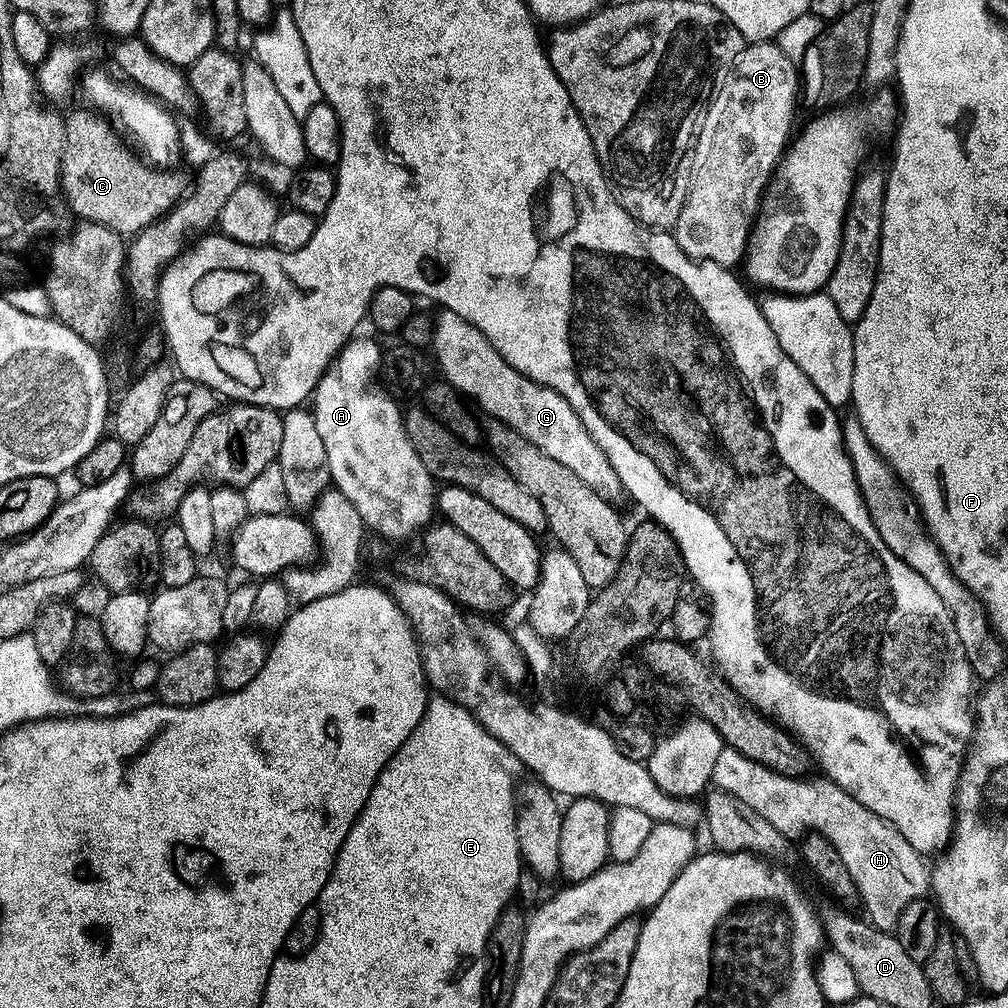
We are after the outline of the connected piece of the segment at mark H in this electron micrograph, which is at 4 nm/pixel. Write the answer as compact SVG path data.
M725 747L723 754L718 758L718 762L712 771L712 778L715 787L721 792L728 792L734 798L746 802L750 810L754 810L774 830L789 838L803 837L807 832L817 832L824 835L829 842L837 848L838 854L842 856L842 862L849 868L850 874L856 883L859 892L859 899L868 911L867 919L873 928L880 932L895 933L899 926L899 920L903 912L911 903L923 901L930 892L930 868L927 868L925 857L921 856L910 842L892 824L888 824L878 814L874 814L862 806L846 790L842 790L827 778L820 780L810 780L811 778L797 778L795 776L784 776L775 772L765 765L736 752L732 747Z

